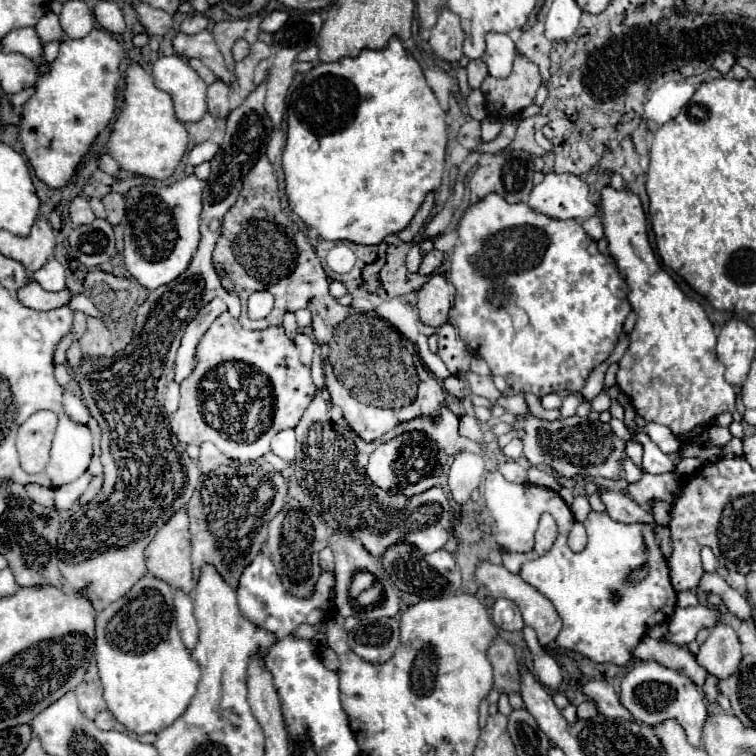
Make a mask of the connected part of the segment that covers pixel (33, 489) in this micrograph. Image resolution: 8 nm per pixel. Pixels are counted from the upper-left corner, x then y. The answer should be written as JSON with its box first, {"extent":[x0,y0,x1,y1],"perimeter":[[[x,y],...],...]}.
{"extent":[26,484,54,504],"perimeter":[[[28,484],[26,494],[28,494],[30,500],[34,500],[38,504],[54,504],[54,490],[52,488],[44,488],[44,486],[38,486],[38,484]]]}

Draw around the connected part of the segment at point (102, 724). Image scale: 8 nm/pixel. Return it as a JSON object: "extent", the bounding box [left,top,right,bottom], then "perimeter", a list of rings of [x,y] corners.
{"extent":[94,710,116,730],"perimeter":[[[104,710],[104,712],[100,712],[100,714],[96,716],[94,722],[96,722],[96,726],[102,728],[102,730],[112,730],[114,724],[116,724],[116,718],[114,718],[108,710]]]}

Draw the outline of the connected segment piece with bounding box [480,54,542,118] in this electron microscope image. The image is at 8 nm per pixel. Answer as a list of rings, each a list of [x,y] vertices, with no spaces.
[[[516,56],[512,74],[504,80],[496,80],[492,76],[486,76],[482,82],[482,92],[486,100],[496,106],[496,112],[500,116],[516,116],[526,106],[532,104],[538,88],[542,86],[538,68],[534,64],[528,64],[524,56]]]

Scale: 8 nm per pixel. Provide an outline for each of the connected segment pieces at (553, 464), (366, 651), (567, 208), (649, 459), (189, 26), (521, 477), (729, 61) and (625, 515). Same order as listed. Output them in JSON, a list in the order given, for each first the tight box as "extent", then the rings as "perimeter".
[{"extent":[512,414,626,480],"perimeter":[[[522,414],[512,422],[514,430],[522,430],[526,432],[522,436],[522,444],[524,444],[524,458],[534,464],[534,466],[548,466],[552,470],[556,470],[562,478],[612,478],[618,480],[620,472],[622,472],[622,460],[626,458],[626,440],[618,438],[610,424],[602,424],[600,420],[590,420],[590,418],[580,418],[580,416],[570,416],[570,418],[556,418],[552,422],[538,418],[534,414]]]},{"extent":[348,618,398,664],"perimeter":[[[380,618],[380,620],[360,620],[354,630],[348,632],[350,650],[366,662],[382,664],[392,658],[398,648],[398,620]]]},{"extent":[528,174,598,218],"perimeter":[[[544,174],[544,180],[532,188],[528,206],[548,218],[592,218],[598,206],[590,200],[588,184],[574,174]]]},{"extent":[634,432,674,474],"perimeter":[[[634,432],[634,438],[644,446],[644,462],[642,462],[644,472],[662,474],[662,472],[674,470],[674,464],[670,460],[670,456],[666,456],[644,432]]]},{"extent":[180,14,208,34],"perimeter":[[[194,14],[194,16],[186,18],[180,24],[180,32],[184,32],[184,34],[198,34],[198,32],[206,30],[206,26],[208,26],[208,18],[204,14]]]},{"extent":[498,460,526,484],"perimeter":[[[508,460],[508,462],[498,464],[498,472],[500,472],[508,482],[516,482],[516,484],[524,484],[524,482],[526,482],[526,468],[520,466],[520,464],[514,462],[514,460]]]},{"extent":[714,52,736,74],"perimeter":[[[724,52],[724,54],[716,56],[716,60],[714,60],[714,68],[716,68],[716,70],[720,70],[722,74],[730,72],[730,68],[732,68],[734,64],[736,64],[736,56],[734,56],[734,54],[730,54],[730,52]]]},{"extent":[602,490,656,526],"perimeter":[[[602,490],[602,502],[608,508],[608,516],[616,522],[624,522],[624,524],[640,522],[640,524],[650,524],[650,526],[656,524],[654,516],[644,506],[638,506],[632,498],[620,492]]]}]

